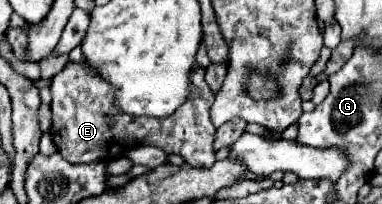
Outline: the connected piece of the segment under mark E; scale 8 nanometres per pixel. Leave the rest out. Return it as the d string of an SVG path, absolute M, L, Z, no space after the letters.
M67 63L67 67L53 77L51 85L51 109L53 109L53 125L51 137L57 145L57 151L69 163L93 163L101 159L113 159L123 155L125 149L135 145L153 145L163 149L167 155L181 155L189 165L209 169L215 163L213 151L213 137L215 127L209 117L211 101L215 101L213 91L205 83L205 71L201 67L193 69L191 75L191 95L187 101L165 119L153 117L129 117L121 113L115 105L113 87L89 65L83 67L81 63Z

